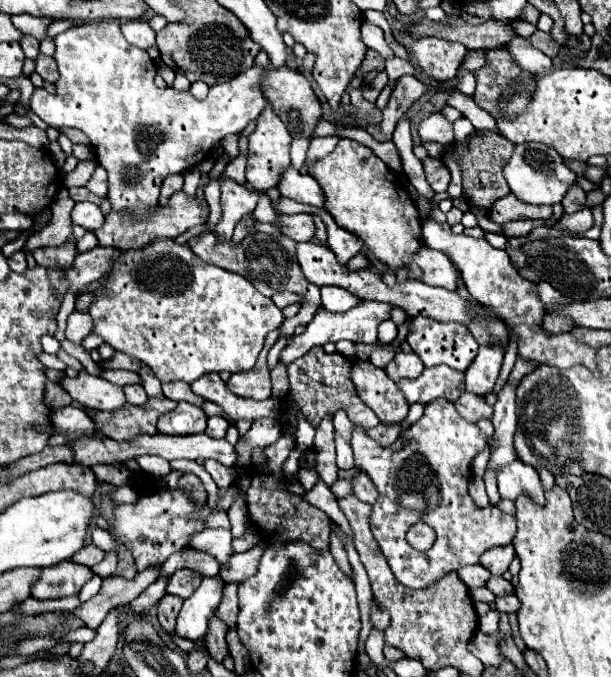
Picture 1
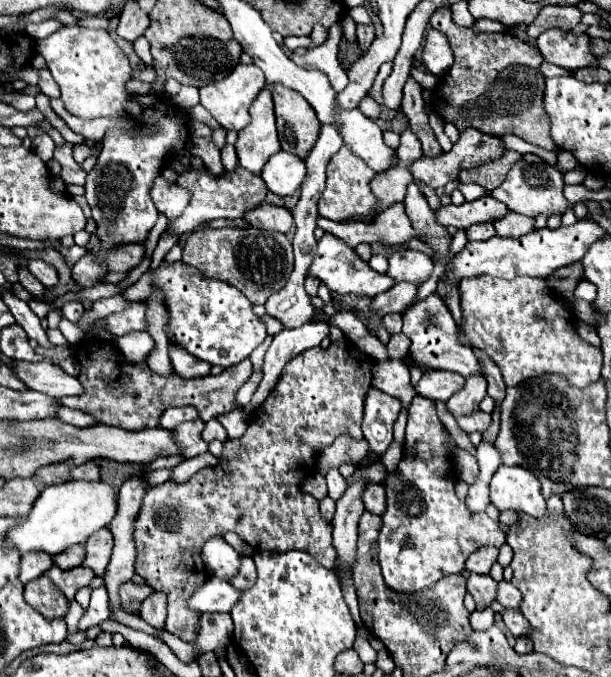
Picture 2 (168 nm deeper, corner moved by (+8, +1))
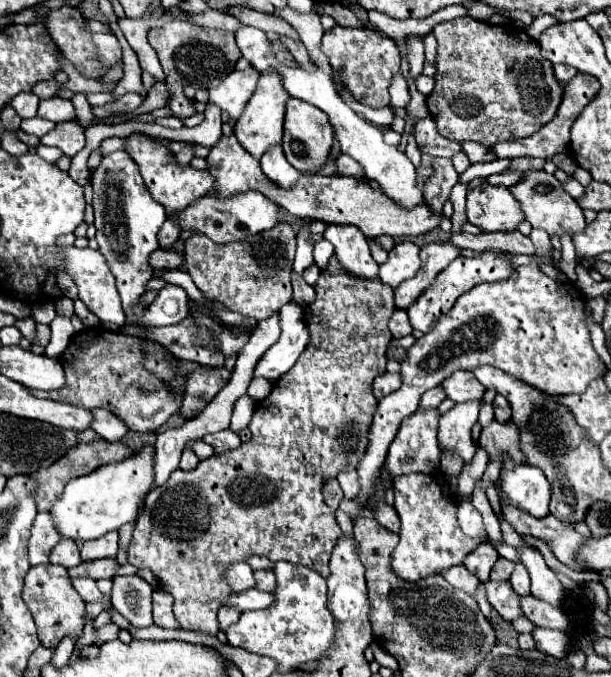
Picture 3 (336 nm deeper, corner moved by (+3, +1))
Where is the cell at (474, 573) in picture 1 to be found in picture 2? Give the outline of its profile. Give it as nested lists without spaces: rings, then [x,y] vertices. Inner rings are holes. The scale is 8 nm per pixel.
[[[472,573],[466,581],[466,587],[468,587],[468,591],[472,593],[472,597],[476,601],[476,609],[488,609],[492,605],[492,601],[496,599],[498,583],[490,575],[480,577],[480,575]]]

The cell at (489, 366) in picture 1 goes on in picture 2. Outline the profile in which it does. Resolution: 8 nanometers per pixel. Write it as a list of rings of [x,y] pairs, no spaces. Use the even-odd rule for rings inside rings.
[[[468,377],[464,389],[458,391],[456,395],[452,395],[446,401],[446,409],[454,417],[470,415],[470,413],[474,413],[478,409],[480,401],[484,397],[486,397],[486,379],[482,379],[482,377]]]

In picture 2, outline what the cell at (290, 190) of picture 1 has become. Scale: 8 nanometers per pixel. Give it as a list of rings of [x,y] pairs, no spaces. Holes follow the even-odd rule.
[[[278,151],[268,159],[260,177],[264,179],[266,187],[272,193],[276,193],[280,197],[292,195],[302,185],[304,177],[306,177],[304,161],[292,153]]]

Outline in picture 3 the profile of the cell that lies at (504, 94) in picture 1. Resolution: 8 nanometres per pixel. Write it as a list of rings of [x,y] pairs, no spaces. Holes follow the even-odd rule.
[[[471,17],[443,21],[433,27],[437,37],[435,89],[427,97],[427,107],[443,137],[453,141],[477,141],[491,147],[499,141],[529,137],[549,123],[561,105],[563,89],[553,73],[553,65],[541,57],[539,43],[515,25],[489,25]]]

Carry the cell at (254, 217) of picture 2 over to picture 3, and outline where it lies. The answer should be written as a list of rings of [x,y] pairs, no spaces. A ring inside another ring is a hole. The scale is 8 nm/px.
[[[257,191],[249,193],[237,193],[229,199],[217,199],[213,193],[203,195],[195,203],[191,203],[185,211],[177,215],[181,229],[197,229],[197,233],[207,235],[215,243],[229,243],[229,241],[241,241],[247,235],[255,235],[259,231],[273,229],[281,221],[281,209],[269,201],[265,195]]]

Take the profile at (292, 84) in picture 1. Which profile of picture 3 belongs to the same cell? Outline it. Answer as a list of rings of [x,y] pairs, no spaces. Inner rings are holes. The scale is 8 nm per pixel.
[[[287,99],[287,111],[285,111],[285,133],[283,133],[283,143],[281,143],[287,161],[299,169],[301,173],[311,173],[317,171],[329,157],[329,151],[333,147],[333,129],[329,125],[329,119],[325,113],[307,101],[301,99]]]

